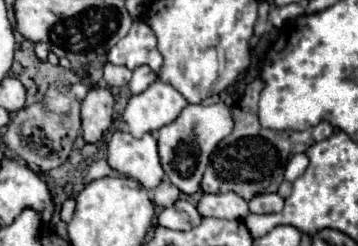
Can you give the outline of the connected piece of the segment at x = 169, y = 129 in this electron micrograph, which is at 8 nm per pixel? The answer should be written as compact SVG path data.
M216 102L210 106L202 104L188 104L180 116L164 126L158 132L158 150L160 150L160 162L174 186L178 186L184 194L194 194L200 190L200 180L204 174L204 168L208 164L208 158L216 144L226 138L234 128L230 106L224 102Z

